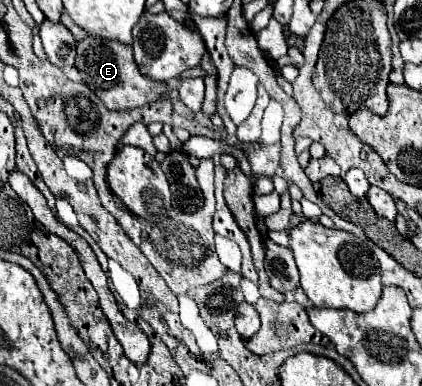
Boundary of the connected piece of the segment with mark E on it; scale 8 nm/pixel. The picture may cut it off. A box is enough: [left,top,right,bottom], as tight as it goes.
[75,36,169,110]

